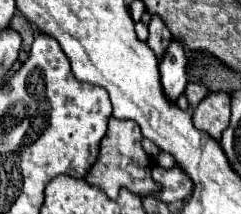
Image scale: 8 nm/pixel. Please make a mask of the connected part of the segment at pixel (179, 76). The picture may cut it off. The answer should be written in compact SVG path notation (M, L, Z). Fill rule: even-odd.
M172 42L160 64L162 64L162 68L160 68L162 82L160 84L162 84L164 96L170 98L172 102L176 102L188 82L186 80L186 54L184 54L182 44Z

